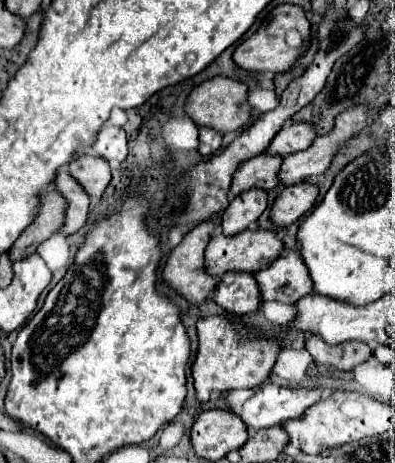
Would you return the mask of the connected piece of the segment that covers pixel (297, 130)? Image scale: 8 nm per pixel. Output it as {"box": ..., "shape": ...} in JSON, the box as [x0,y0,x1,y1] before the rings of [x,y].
{"box":[266,123,316,157],"shape":[[[292,123],[292,125],[284,125],[278,135],[272,139],[272,143],[268,145],[266,153],[268,155],[280,155],[286,157],[294,151],[302,151],[306,149],[312,139],[316,137],[314,127],[310,127],[308,123]]]}

